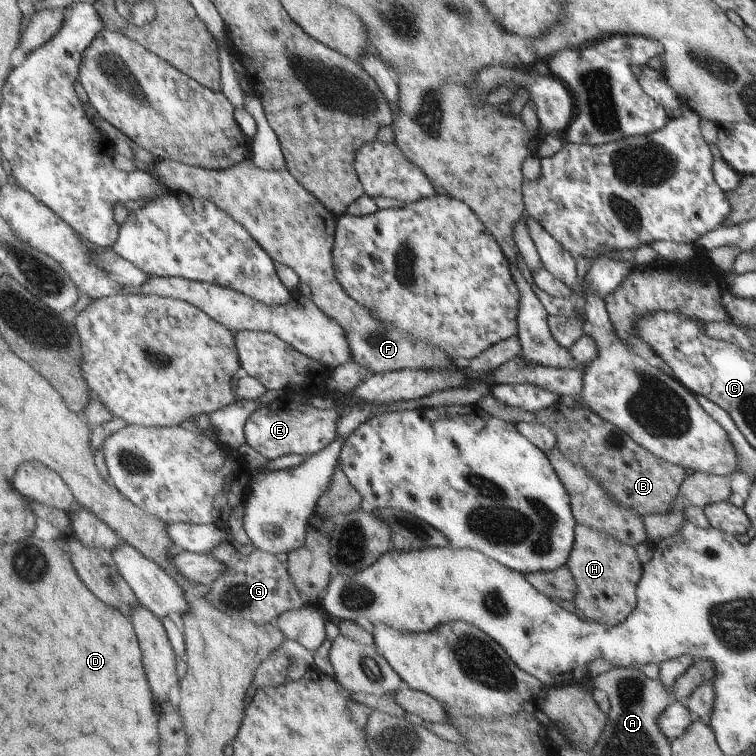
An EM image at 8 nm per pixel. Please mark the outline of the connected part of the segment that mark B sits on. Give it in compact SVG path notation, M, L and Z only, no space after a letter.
M492 393L486 394L484 398L477 402L477 406L484 410L484 412L488 412L488 414L492 414L492 416L496 416L496 418L502 418L504 422L510 423L525 423L529 424L534 422L534 424L540 424L540 426L546 426L546 428L552 428L554 432L556 432L556 438L558 438L558 442L556 442L555 446L558 446L558 450L566 456L566 458L570 458L572 462L574 462L575 466L584 466L586 470L588 470L588 474L592 474L594 478L596 478L596 482L600 482L600 484L604 484L604 488L606 488L606 492L620 504L620 506L624 506L624 508L635 508L636 512L640 514L640 516L647 517L648 514L672 514L672 510L674 510L674 502L676 502L676 498L678 498L678 494L680 493L680 486L683 486L683 483L688 479L688 470L683 468L682 466L678 466L676 462L668 462L667 459L659 458L658 455L651 454L650 451L646 450L642 446L639 446L638 443L635 442L634 439L631 439L631 436L627 434L626 431L619 430L618 427L614 426L610 422L606 422L606 420L602 420L598 414L594 414L592 410L588 410L588 408L582 408L582 406L576 406L576 408L568 408L568 406L564 406L564 404L559 401L550 406L550 408L546 408L546 410L538 410L538 412L528 412L528 410L522 410L522 408L510 408L510 406L506 406L506 404L502 404L500 400L496 400Z

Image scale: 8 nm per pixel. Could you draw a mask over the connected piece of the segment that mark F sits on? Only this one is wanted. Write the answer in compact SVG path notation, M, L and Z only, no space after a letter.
M160 159L156 164L149 167L152 177L160 178L166 189L171 193L184 192L192 198L202 198L202 200L210 200L212 204L220 206L220 210L226 210L228 214L240 222L244 226L244 230L248 230L248 234L252 234L260 242L267 254L271 256L274 262L290 266L296 274L298 274L299 282L308 284L311 291L311 300L316 304L318 310L324 311L338 322L340 328L344 330L346 342L350 346L352 353L352 362L356 362L362 367L374 373L390 373L400 370L452 370L459 368L464 361L459 362L454 356L446 354L442 348L434 346L432 342L418 340L412 334L408 334L406 330L396 328L394 324L384 324L380 320L376 320L372 316L372 312L368 312L362 304L358 304L354 298L346 291L346 288L336 280L336 264L335 257L335 238L336 238L336 222L338 218L328 210L328 206L324 206L316 196L312 196L311 192L306 190L299 180L295 178L290 170L265 170L255 166L250 160L244 160L240 164L234 164L225 170L209 170L206 168L197 168L188 166L171 159Z

